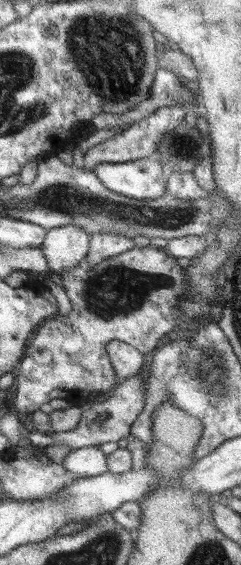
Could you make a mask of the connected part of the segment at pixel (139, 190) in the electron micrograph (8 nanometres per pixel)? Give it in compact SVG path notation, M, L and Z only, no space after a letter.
M148 158L135 162L98 164L92 172L109 190L126 197L156 199L168 194L162 164Z

